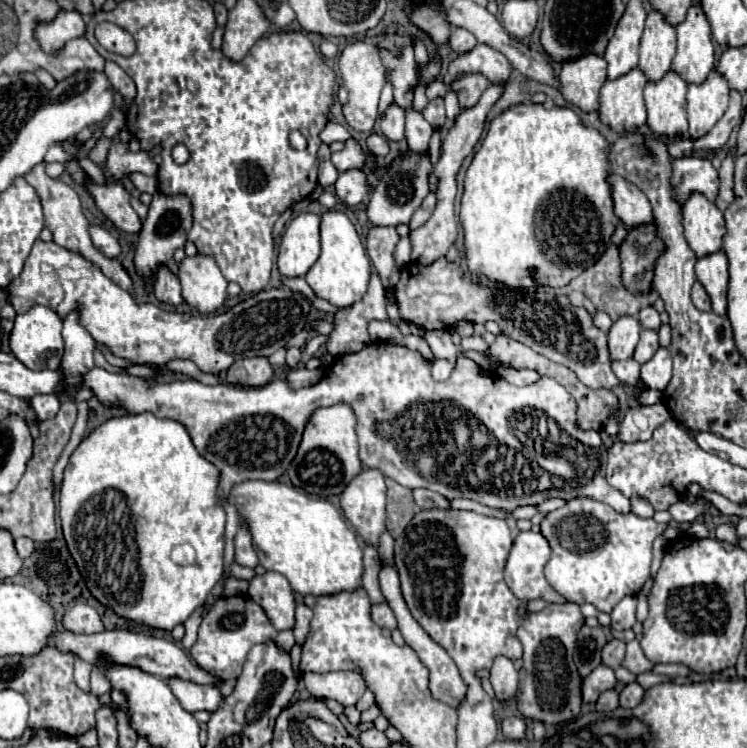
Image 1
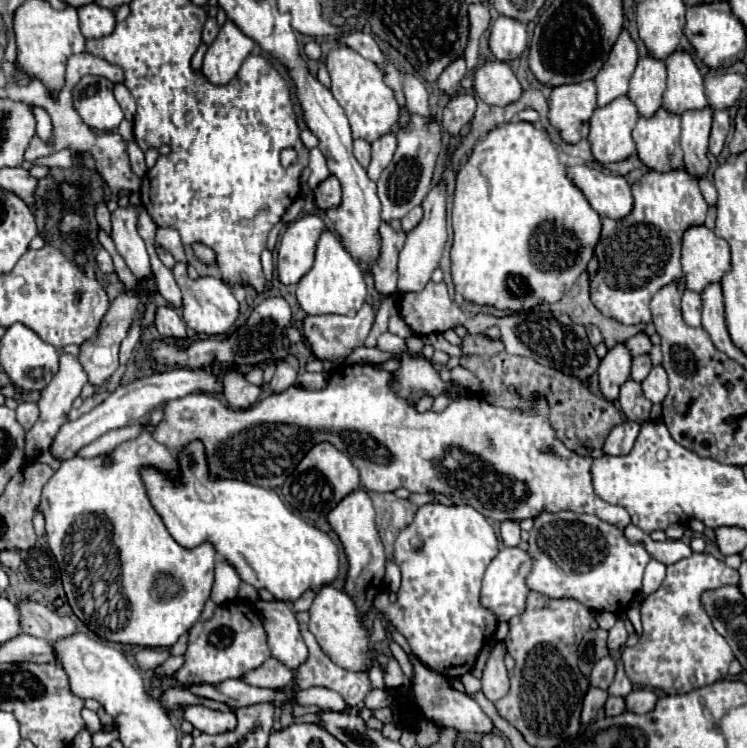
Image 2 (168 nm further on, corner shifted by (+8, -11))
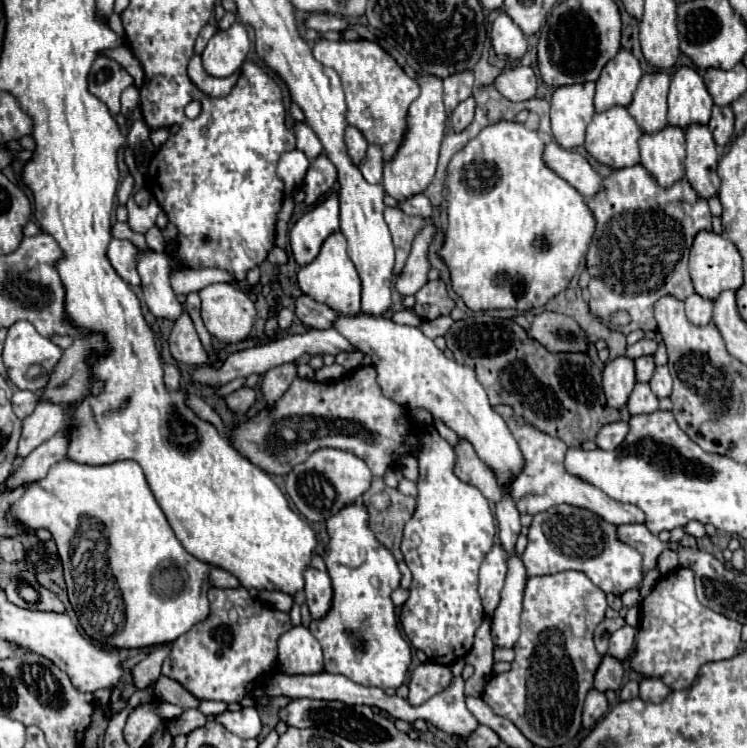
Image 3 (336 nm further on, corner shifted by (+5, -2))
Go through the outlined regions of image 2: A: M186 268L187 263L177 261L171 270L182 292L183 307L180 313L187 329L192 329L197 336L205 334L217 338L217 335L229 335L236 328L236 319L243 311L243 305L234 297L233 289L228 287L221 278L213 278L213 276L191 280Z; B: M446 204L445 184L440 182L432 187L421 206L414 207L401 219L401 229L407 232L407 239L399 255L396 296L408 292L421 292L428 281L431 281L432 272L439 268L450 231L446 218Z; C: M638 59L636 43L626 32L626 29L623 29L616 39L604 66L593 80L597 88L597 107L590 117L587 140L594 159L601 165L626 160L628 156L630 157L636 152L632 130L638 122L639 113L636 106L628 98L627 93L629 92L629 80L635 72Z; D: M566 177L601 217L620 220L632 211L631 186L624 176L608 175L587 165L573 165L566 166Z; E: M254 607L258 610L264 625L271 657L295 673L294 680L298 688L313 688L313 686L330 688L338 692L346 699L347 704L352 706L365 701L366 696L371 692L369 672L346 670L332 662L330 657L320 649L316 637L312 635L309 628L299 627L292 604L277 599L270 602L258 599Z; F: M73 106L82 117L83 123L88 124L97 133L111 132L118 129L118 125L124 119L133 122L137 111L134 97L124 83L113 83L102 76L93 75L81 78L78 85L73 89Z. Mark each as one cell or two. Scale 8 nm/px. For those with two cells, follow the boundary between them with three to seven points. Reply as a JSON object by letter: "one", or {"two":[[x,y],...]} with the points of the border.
{"A":"one","B":{"two":[[421,206],[421,219],[407,233]]},"C":{"two":[[626,95],[619,95],[609,103],[597,107]]},"D":"one","E":{"two":[[301,627],[301,638],[305,643],[308,654],[307,658],[294,672]]},"F":{"two":[[115,83],[112,92],[125,118]]}}

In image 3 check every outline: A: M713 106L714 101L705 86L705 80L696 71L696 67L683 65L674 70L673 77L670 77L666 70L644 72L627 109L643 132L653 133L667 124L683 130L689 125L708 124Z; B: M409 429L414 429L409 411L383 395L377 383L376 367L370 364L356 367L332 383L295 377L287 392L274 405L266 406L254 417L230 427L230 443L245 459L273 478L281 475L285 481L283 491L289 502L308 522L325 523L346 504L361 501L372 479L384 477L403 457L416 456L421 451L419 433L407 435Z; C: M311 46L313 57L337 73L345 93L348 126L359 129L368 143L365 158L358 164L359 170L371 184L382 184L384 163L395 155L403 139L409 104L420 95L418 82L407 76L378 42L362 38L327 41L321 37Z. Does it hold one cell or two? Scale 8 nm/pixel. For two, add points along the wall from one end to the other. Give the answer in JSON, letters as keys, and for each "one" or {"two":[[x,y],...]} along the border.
{"A":{"two":[[672,77],[667,92],[666,120],[668,123]]},"B":{"two":[[282,477],[318,447],[323,446],[352,452],[364,462],[374,477]]},"C":{"two":[[368,144],[374,143],[382,150],[385,162]]}}

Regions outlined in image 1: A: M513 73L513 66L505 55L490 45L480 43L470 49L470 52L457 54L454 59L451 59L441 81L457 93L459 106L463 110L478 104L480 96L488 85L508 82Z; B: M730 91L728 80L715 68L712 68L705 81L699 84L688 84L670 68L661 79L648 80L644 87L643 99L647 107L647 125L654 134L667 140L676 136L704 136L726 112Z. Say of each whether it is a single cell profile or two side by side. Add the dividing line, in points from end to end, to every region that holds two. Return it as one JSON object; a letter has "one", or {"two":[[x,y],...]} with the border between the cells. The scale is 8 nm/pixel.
{"A":{"two":[[490,84],[480,72],[470,72],[460,75],[451,86]]},"B":{"two":[[689,84],[686,88],[688,134]]}}

